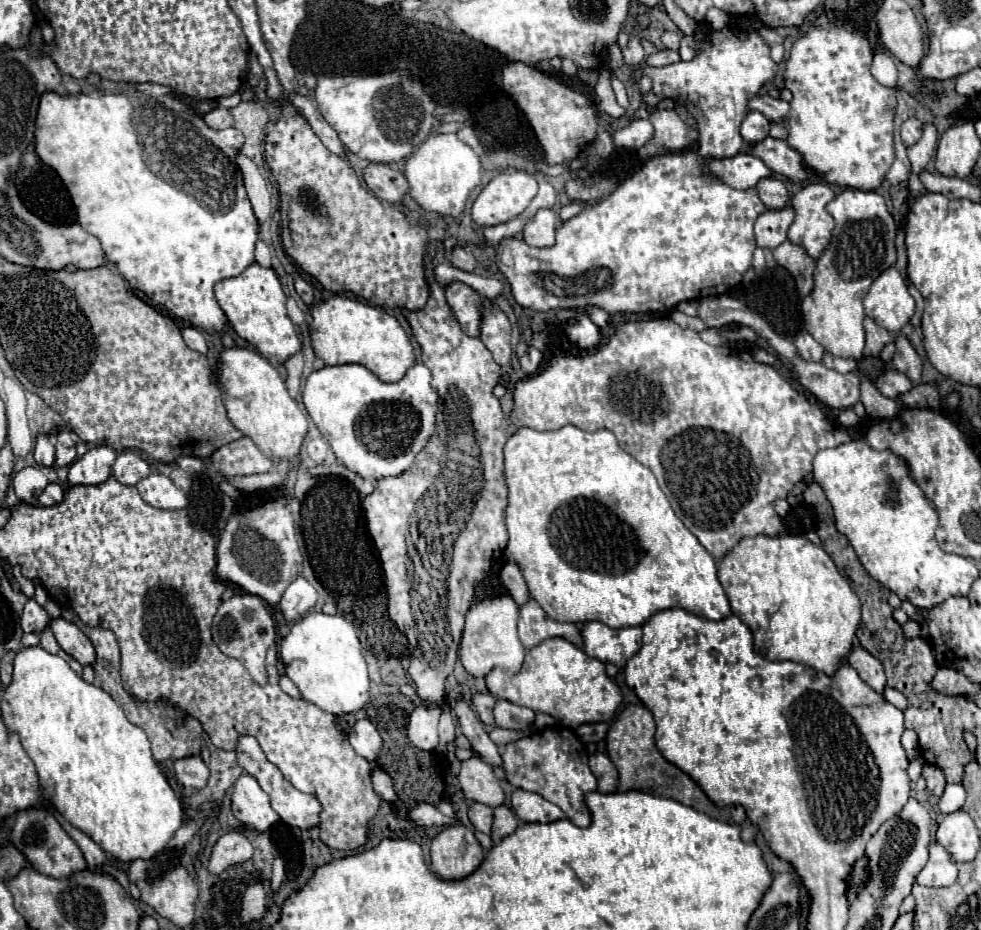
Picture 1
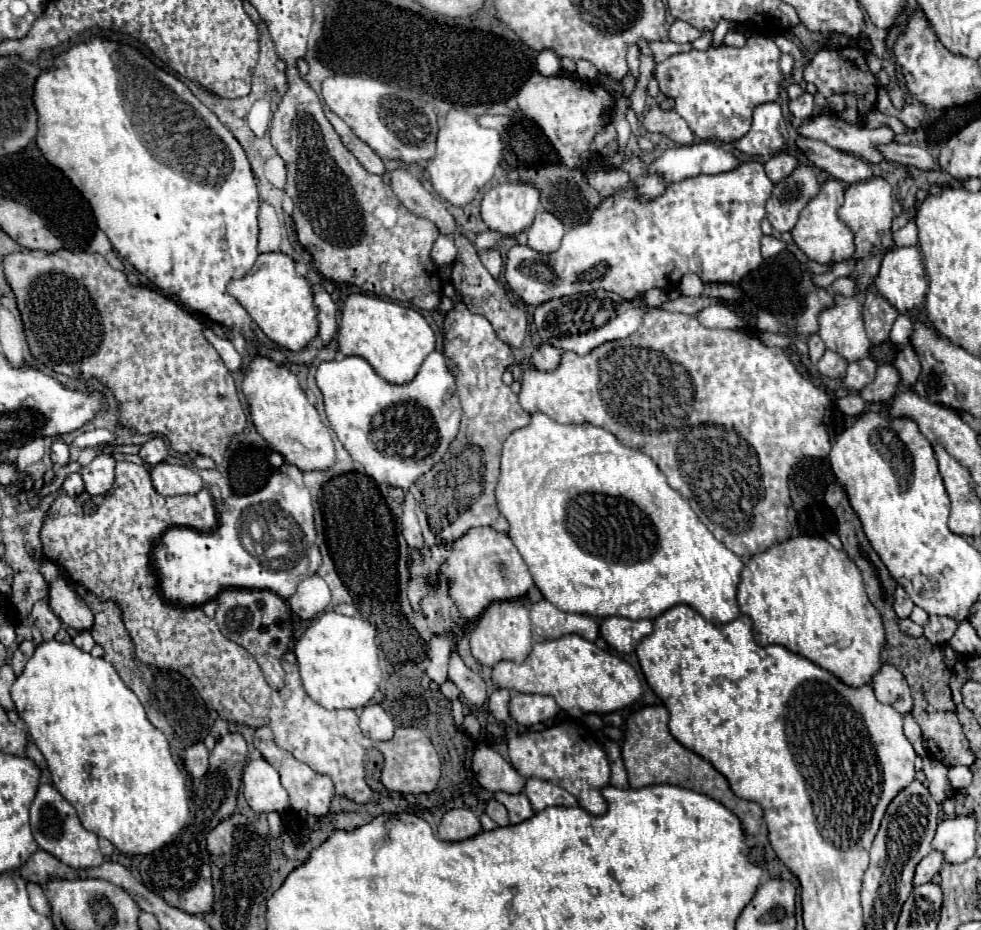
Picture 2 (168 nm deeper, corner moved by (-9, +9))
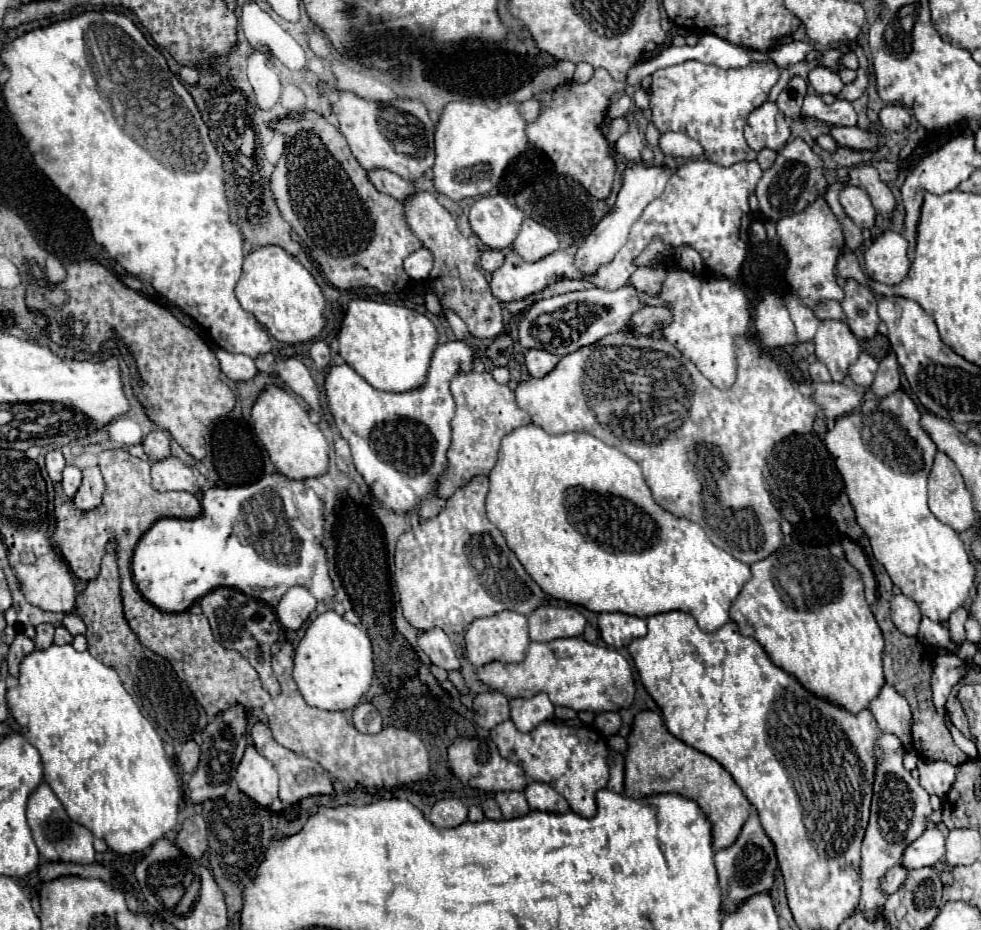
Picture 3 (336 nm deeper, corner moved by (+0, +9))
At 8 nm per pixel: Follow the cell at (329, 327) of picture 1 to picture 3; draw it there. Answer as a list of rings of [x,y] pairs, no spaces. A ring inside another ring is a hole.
[[[353,299],[341,321],[337,341],[339,355],[369,385],[379,391],[409,391],[425,381],[429,359],[437,345],[437,331],[425,315],[413,309],[369,299]]]

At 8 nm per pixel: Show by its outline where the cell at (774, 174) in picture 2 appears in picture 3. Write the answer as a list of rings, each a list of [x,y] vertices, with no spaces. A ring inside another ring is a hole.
[[[761,149],[759,153],[757,153],[757,163],[759,163],[759,167],[763,169],[763,171],[767,171],[771,165],[773,165],[773,161],[775,161],[775,151],[771,151],[771,149]]]

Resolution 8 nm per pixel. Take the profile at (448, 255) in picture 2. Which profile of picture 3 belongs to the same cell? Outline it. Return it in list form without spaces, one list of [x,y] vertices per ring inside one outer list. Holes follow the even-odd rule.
[[[421,247],[419,251],[411,253],[405,259],[405,271],[409,273],[411,279],[425,281],[427,275],[431,273],[431,251],[427,251],[425,247]]]

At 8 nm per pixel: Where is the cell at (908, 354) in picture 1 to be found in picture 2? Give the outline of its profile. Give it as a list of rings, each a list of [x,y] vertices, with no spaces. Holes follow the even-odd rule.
[[[904,347],[898,355],[896,355],[896,361],[894,361],[894,367],[896,371],[900,373],[900,383],[904,387],[912,387],[918,379],[918,373],[920,373],[920,359],[918,355],[912,351],[912,347]]]

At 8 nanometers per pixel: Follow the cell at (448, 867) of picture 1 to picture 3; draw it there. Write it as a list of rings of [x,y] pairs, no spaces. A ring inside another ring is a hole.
[[[443,799],[431,807],[429,819],[435,827],[457,827],[467,821],[467,807],[457,799]]]

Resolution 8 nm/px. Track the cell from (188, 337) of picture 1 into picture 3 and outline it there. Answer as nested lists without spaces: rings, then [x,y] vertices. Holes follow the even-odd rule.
[[[221,347],[215,349],[215,355],[221,363],[221,371],[231,379],[231,381],[249,381],[257,375],[257,367],[251,357],[247,355],[237,355],[223,351]]]

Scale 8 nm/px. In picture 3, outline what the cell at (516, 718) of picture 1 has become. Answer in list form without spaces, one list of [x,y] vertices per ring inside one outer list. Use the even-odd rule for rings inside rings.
[[[537,693],[535,697],[529,699],[511,699],[509,709],[511,709],[511,721],[523,733],[531,731],[539,723],[553,717],[553,703],[545,693]]]

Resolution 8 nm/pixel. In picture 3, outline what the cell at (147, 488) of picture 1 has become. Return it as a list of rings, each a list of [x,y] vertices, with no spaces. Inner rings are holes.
[[[175,457],[157,461],[151,467],[151,479],[157,491],[187,491],[193,495],[199,493],[199,485],[193,469],[189,469],[183,461]]]

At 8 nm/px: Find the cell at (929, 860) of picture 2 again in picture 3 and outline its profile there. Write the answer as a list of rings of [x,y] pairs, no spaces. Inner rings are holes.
[[[897,865],[897,867],[889,869],[889,873],[885,875],[885,879],[883,879],[883,883],[881,883],[883,891],[885,891],[887,895],[895,893],[895,891],[903,885],[903,879],[905,879],[905,877],[907,877],[907,869],[905,869],[903,865]]]

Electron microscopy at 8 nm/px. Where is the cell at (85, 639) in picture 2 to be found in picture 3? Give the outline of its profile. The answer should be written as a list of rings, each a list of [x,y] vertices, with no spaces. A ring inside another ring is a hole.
[[[69,613],[69,615],[65,615],[65,619],[63,619],[63,625],[67,627],[67,631],[75,637],[75,635],[83,635],[87,629],[83,627],[83,621],[79,619],[79,615],[75,615],[75,613]]]

